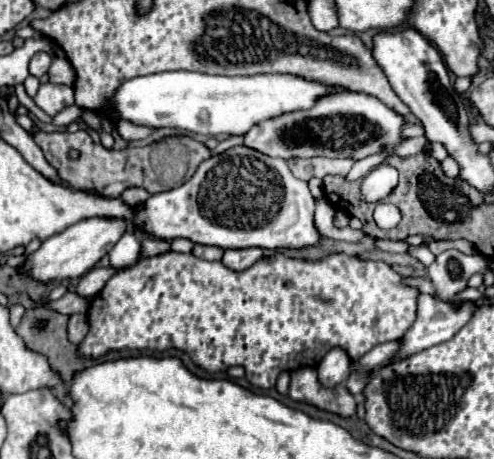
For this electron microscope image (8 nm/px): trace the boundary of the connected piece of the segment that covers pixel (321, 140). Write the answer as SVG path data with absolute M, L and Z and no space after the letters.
M338 91L330 99L322 99L310 111L294 111L290 115L280 115L266 123L254 125L244 135L244 145L256 149L270 157L294 159L294 157L354 157L362 159L366 155L378 153L382 147L390 149L400 141L400 125L404 117L386 107L372 95L362 95L354 91Z

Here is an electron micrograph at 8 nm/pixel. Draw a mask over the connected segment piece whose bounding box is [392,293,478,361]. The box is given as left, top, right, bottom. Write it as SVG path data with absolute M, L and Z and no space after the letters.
M420 295L418 297L418 319L414 323L414 327L410 327L410 331L406 331L406 335L402 337L404 345L400 349L400 353L392 359L392 361L398 361L398 359L404 359L412 353L418 353L422 349L428 349L432 345L438 345L438 343L444 343L448 339L452 339L468 321L470 317L478 311L478 305L474 301L462 301L462 303L450 303L450 301L442 301L434 295Z

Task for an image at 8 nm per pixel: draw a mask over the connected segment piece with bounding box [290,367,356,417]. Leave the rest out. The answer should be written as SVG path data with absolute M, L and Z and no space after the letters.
M302 367L298 371L292 371L292 383L290 383L290 397L296 401L310 403L322 411L336 413L340 417L352 417L356 411L356 401L346 391L344 385L326 389L318 383L316 369L314 367Z

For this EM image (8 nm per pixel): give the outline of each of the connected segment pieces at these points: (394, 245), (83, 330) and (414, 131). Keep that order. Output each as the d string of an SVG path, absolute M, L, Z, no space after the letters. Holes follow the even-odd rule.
M375 238L374 240L376 246L383 251L406 253L409 248L409 245L404 241L391 241L378 238Z
M80 313L80 315L72 315L72 317L70 317L70 323L68 323L70 341L80 343L80 341L88 335L88 329L90 329L90 325L88 325L88 317L86 317L84 313Z
M408 117L406 124L402 127L402 139L410 139L410 137L420 137L424 135L425 131L422 126L422 123L418 123L416 117ZM418 127L420 127L420 133L418 133Z

